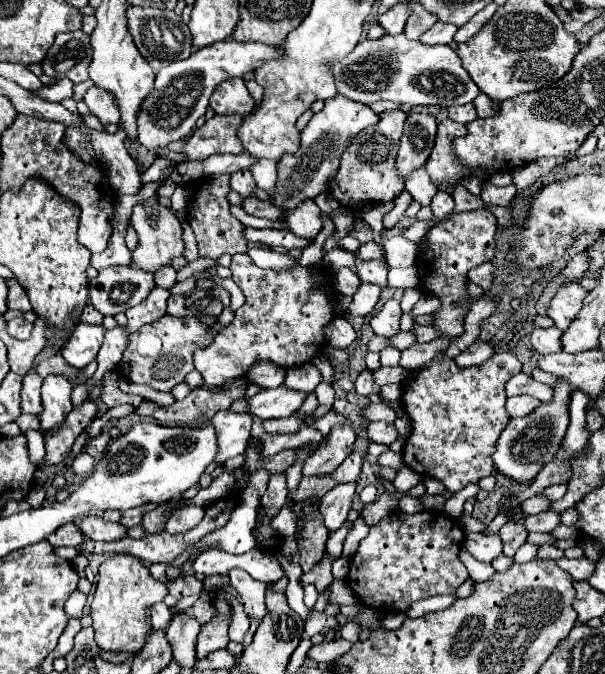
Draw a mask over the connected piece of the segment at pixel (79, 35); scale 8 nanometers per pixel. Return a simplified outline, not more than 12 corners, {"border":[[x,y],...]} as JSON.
{"border":[[56,35],[42,69],[72,83],[88,79],[90,37]]}

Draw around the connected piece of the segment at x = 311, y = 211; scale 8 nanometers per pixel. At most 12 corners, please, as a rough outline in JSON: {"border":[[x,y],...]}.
{"border":[[310,199],[288,213],[290,231],[316,237],[322,211]]}

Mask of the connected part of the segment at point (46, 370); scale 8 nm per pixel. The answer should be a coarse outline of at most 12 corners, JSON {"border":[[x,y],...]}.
{"border":[[56,353],[38,365],[38,375],[64,375],[74,379],[80,369],[64,363],[64,357]]}

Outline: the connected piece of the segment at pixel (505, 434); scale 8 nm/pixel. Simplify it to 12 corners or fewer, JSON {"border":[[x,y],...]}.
{"border":[[570,383],[552,403],[510,419],[494,467],[530,483],[560,449]]}

